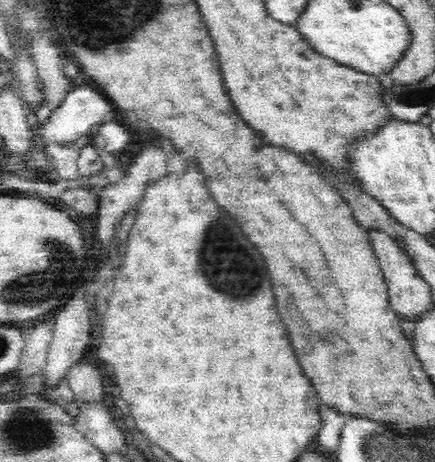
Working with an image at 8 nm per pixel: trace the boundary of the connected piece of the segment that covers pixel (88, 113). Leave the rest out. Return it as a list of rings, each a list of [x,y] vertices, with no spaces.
[[[76,81],[60,109],[56,113],[52,113],[42,129],[38,129],[39,136],[37,138],[38,140],[45,138],[58,144],[61,141],[82,142],[91,127],[106,121],[106,119],[113,119],[116,111],[118,111],[117,106],[106,95],[100,93],[100,90],[97,91],[82,81]]]

